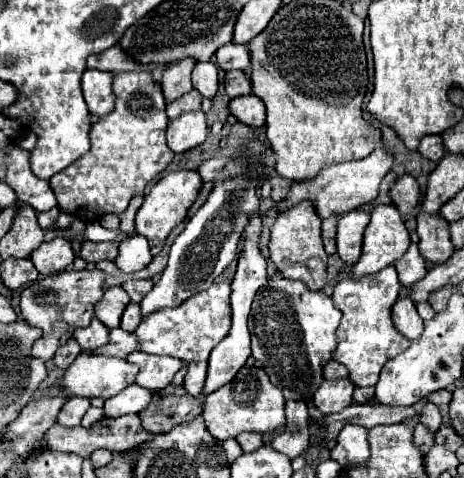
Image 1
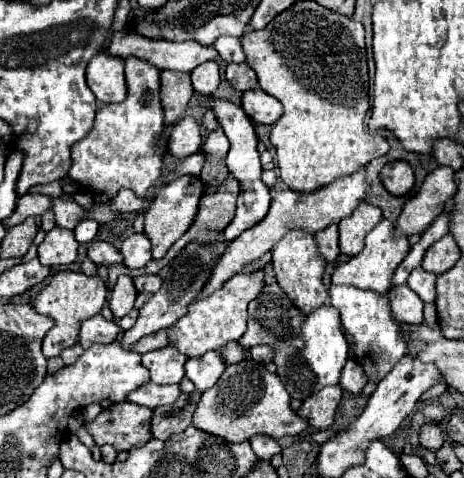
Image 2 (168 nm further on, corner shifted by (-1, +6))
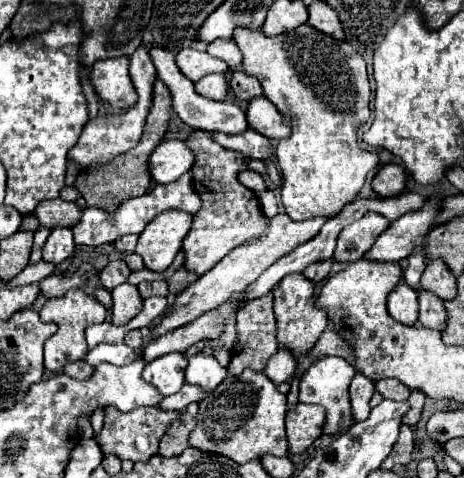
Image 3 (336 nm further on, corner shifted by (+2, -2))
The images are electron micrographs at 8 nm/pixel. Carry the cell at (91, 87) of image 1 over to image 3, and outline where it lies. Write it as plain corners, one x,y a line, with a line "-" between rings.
108,58
94,62
90,70
90,82
100,100
116,110
126,110
138,100
138,94
130,84
128,58

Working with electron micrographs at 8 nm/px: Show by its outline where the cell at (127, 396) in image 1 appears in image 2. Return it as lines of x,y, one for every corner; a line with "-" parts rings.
149,382
143,388
137,388
135,392
131,392
127,396
127,400
135,402
135,404
141,404
141,406
147,406
147,408
157,408
157,406
173,404
179,398
179,394
181,394
179,384
157,386
153,382

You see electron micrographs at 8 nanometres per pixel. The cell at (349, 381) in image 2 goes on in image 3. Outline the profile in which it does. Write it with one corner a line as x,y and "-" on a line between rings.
356,372
350,384
350,404
352,414
356,420
364,420
366,414
370,414
370,398
374,394
374,382
366,378
362,372

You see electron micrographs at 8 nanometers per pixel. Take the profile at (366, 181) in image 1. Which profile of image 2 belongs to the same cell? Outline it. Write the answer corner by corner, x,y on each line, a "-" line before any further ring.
361,168
361,172
355,172
351,176
339,178
333,184
319,188
317,192
311,192
311,194
301,194
301,192
293,192
293,190
277,192
275,198
271,200
271,208
269,208
267,216
259,224
255,224
251,230
245,230
239,238
229,242
227,250
221,254
217,266
213,268
213,276
209,278
209,284
205,286
205,292
201,292
201,296
197,296
197,300
205,298
207,294
213,294
233,274
239,274
245,266
257,262
263,254
273,250
273,246
287,234
287,228
289,230
297,228
297,230
315,234
323,228
327,228
329,224
339,224
339,220
347,218
357,208
357,204
365,198
367,192
369,192
369,184
365,180
365,168

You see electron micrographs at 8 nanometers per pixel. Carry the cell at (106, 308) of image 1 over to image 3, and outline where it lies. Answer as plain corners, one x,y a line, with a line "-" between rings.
124,282
112,290
112,324
124,326
130,322
142,308
142,298
138,288

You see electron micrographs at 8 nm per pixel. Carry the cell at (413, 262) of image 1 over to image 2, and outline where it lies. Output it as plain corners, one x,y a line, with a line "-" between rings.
415,268
415,270
411,272
407,284
409,284
409,288
411,288
413,292
417,292
417,296
419,296
425,304
429,304
429,302
435,302
435,296
437,296
437,292
435,292
435,278
437,278
435,274
425,272
423,268

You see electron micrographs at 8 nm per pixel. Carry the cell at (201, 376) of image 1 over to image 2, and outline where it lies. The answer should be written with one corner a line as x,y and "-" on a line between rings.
205,352
203,356
189,358
185,362
185,376
195,384
199,392
205,392
207,388
215,386
225,368
227,364
219,352

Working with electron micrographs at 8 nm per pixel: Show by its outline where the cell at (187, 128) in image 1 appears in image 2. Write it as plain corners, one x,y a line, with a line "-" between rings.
185,116
171,128
167,152
181,160
195,154
201,148
201,144
203,144
201,126
191,116

